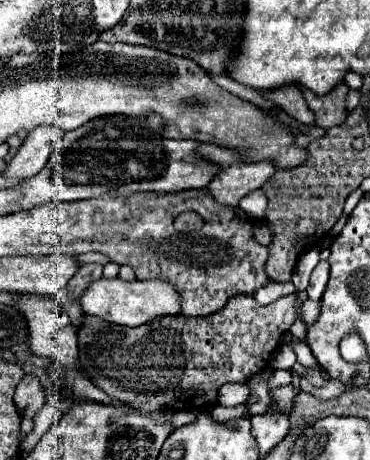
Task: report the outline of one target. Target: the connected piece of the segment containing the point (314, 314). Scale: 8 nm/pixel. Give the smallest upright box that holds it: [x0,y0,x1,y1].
[300,299,320,329]

